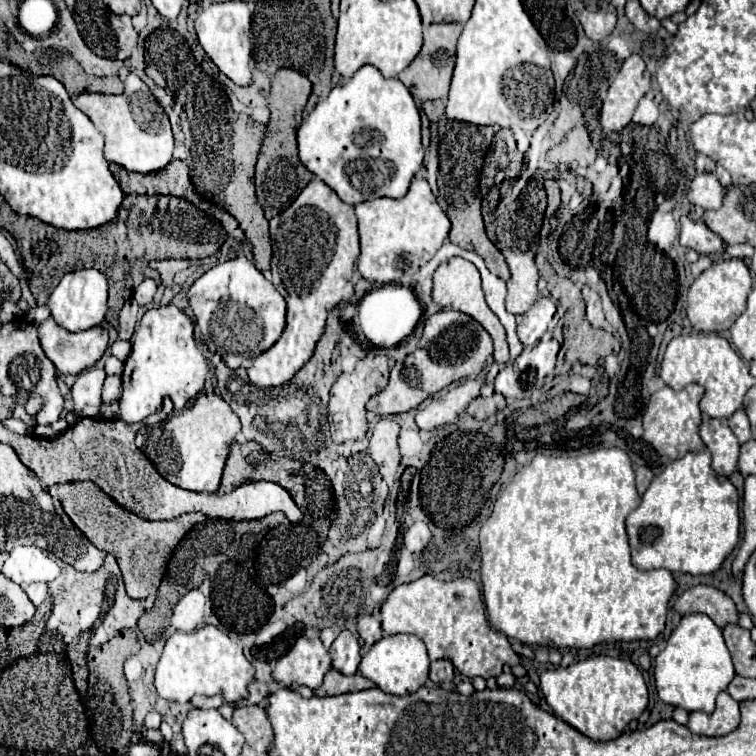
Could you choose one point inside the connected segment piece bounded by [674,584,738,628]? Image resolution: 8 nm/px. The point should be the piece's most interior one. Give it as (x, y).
(701, 599)

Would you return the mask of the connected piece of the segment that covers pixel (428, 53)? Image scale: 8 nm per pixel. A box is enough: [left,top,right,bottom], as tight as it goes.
[398,24,462,106]

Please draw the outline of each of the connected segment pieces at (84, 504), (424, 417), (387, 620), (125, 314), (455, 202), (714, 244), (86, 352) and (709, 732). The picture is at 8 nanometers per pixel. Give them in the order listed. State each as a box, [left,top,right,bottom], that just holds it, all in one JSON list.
[[50,482,206,600],[416,380,480,430],[380,576,518,678],[118,300,138,340],[438,122,510,280],[680,218,724,256],[38,318,108,376],[688,692,740,736]]

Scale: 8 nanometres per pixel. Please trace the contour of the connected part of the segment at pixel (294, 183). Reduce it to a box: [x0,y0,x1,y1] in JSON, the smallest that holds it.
[256,68,314,220]

